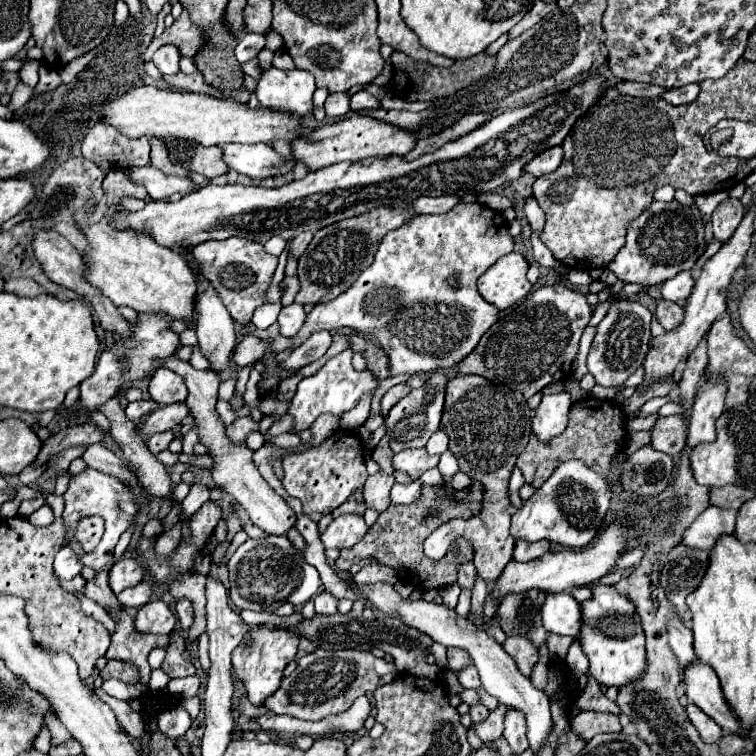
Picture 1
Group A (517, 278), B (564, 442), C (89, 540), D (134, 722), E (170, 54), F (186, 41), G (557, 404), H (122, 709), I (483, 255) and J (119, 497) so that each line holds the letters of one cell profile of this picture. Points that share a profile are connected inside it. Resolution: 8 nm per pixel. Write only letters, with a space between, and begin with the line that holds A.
A
B
C
D H
E
F
G
I
J

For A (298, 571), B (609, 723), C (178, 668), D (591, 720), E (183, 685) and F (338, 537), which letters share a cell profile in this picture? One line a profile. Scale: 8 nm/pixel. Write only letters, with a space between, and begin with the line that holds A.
A
B D
C
E
F

